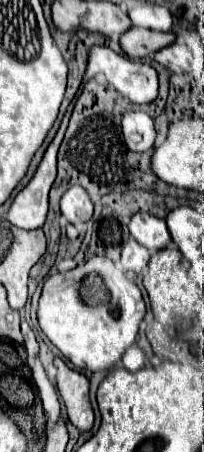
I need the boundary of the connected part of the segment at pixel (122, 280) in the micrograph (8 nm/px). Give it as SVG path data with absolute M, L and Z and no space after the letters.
M79 265L65 273L53 273L45 279L37 319L41 331L49 337L49 341L77 367L87 371L103 371L111 369L129 345L135 343L139 323L145 317L145 303L139 287L129 281L123 273L105 273L107 289L111 293L111 301L101 307L87 307L79 299L79 283L85 277L85 267Z

